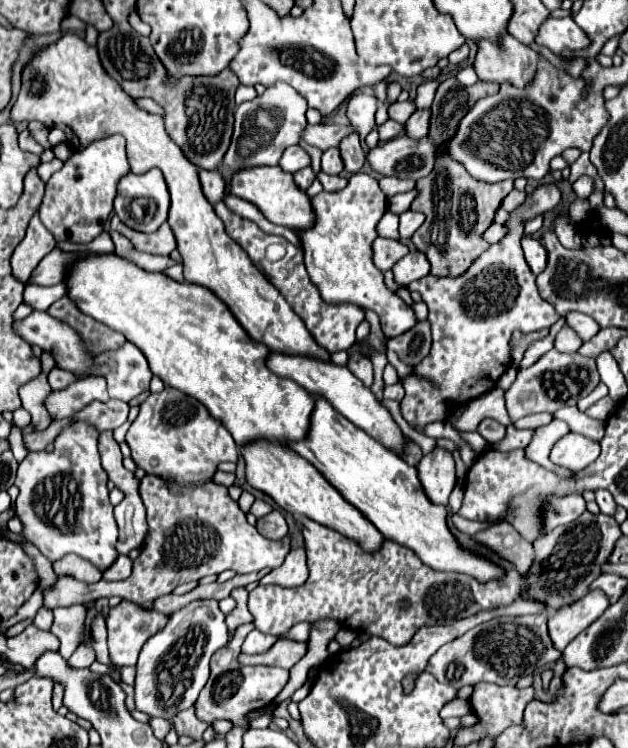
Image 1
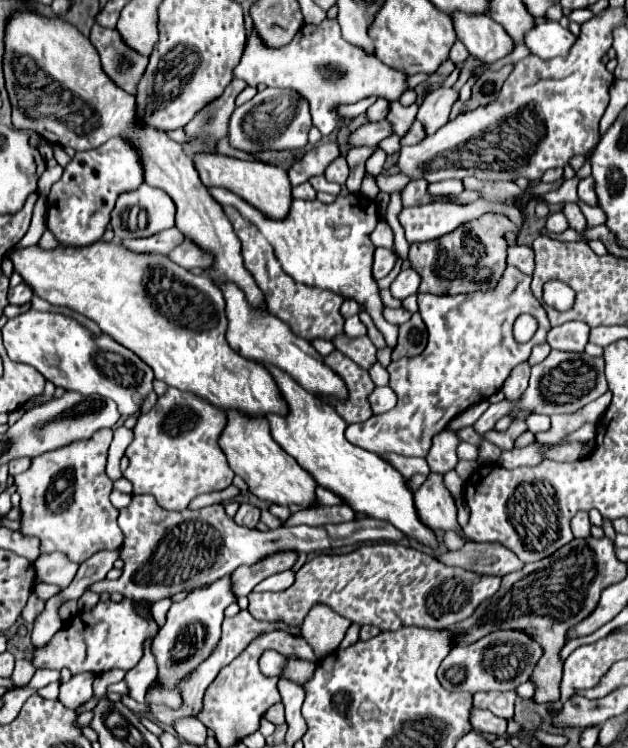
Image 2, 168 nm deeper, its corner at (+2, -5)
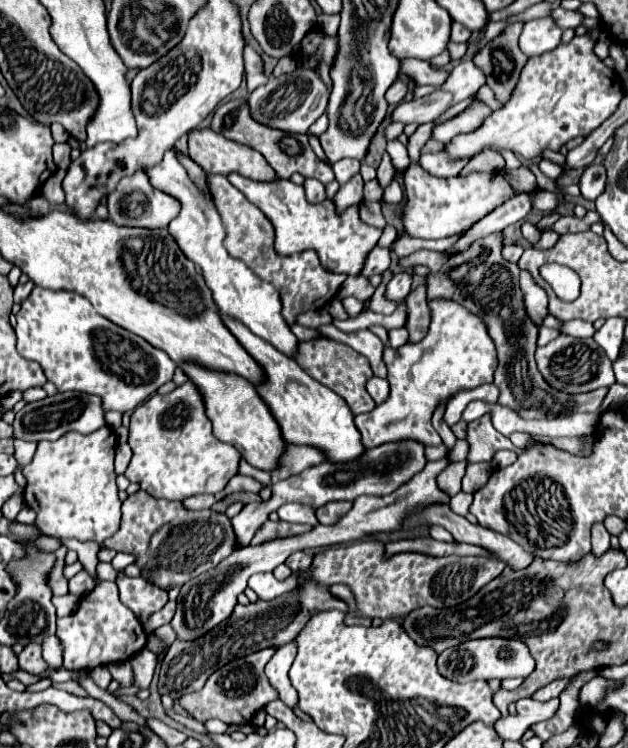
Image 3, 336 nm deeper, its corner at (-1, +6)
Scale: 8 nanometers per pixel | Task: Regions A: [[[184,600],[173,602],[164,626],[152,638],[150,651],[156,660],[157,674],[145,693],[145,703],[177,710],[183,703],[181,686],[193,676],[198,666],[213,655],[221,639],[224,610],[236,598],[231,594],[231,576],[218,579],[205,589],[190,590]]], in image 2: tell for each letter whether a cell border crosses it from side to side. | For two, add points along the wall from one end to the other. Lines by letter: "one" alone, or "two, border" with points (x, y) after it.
A: one

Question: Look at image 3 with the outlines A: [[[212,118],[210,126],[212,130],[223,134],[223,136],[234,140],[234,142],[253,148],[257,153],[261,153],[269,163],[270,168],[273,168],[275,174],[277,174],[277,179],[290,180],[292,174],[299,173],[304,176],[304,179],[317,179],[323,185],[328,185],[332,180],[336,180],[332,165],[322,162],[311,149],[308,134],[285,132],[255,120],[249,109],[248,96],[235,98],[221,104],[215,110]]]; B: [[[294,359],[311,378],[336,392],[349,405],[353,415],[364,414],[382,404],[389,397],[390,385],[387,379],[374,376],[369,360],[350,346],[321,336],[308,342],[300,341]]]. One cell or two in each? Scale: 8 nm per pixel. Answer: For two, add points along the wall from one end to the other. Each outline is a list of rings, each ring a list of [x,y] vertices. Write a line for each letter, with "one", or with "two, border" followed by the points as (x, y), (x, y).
A: one
B: two, border (373, 374), (367, 380), (365, 389), (376, 404)

